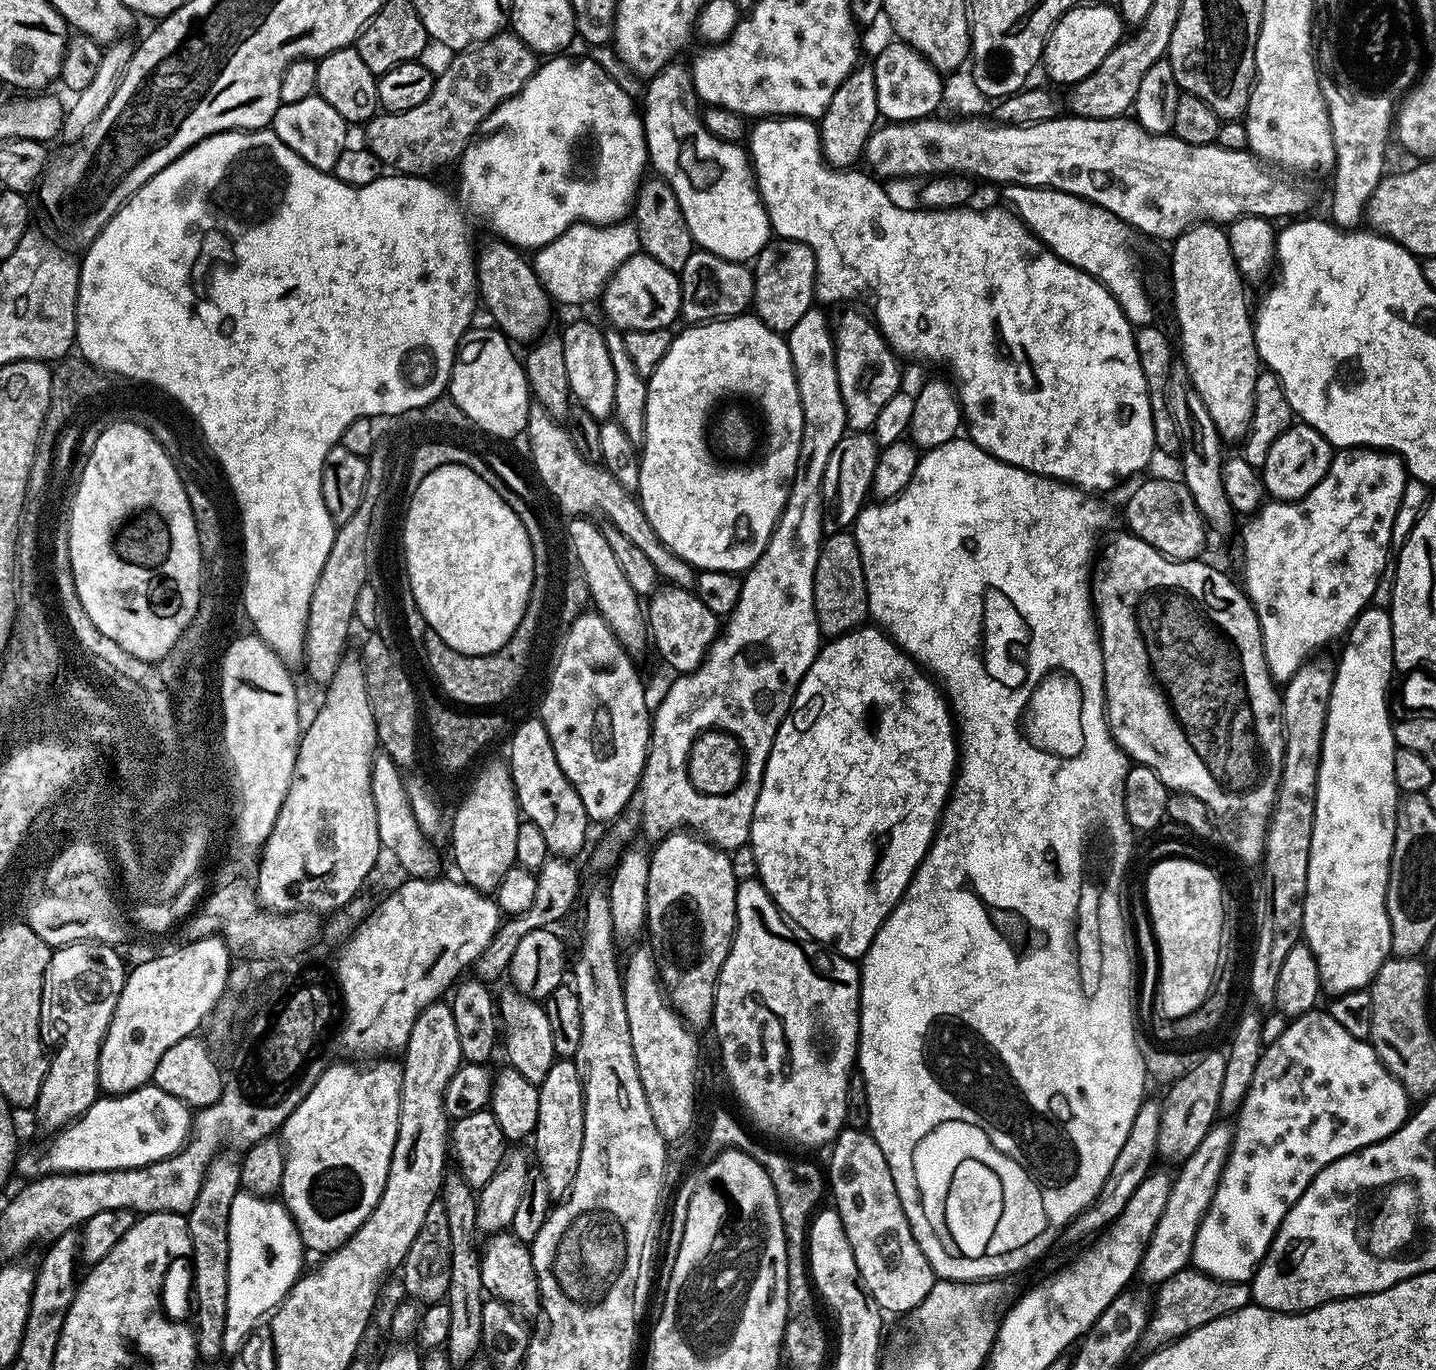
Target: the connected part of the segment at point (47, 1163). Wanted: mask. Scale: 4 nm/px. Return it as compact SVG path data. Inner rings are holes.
M153 1082L135 1088L133 1092L104 1094L83 1114L53 1135L56 1137L49 1142L48 1152L41 1156L36 1152L23 1154L15 1161L14 1168L24 1178L36 1178L41 1173L109 1172L141 1168L176 1155L192 1131L192 1117L188 1105Z

